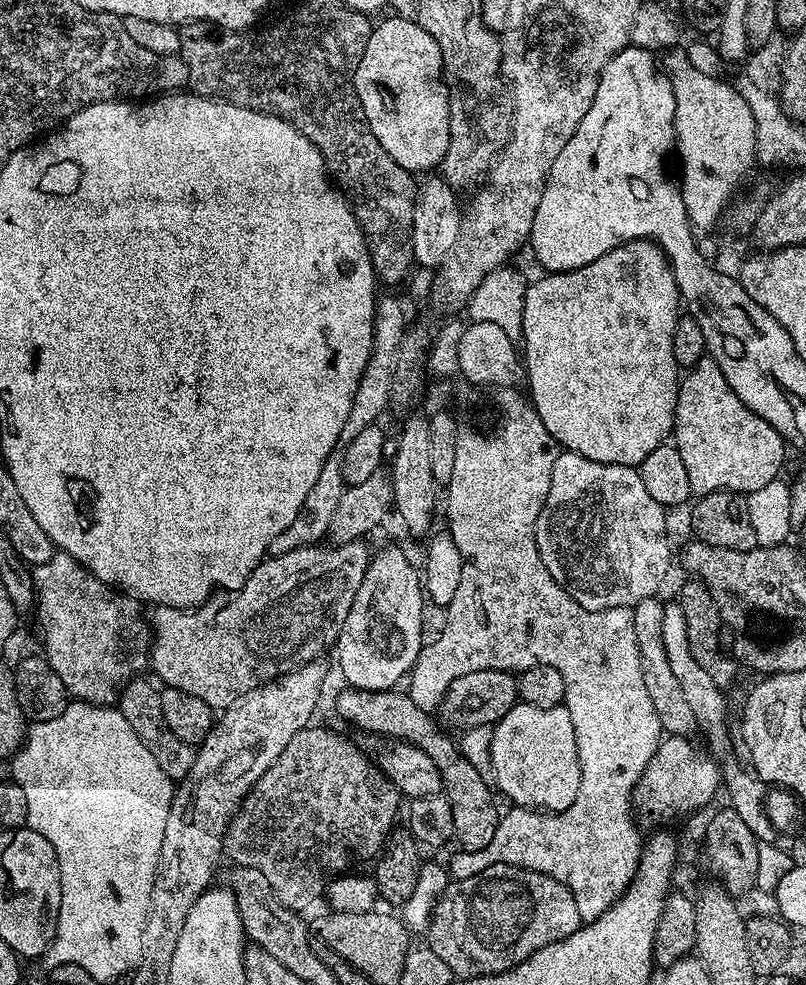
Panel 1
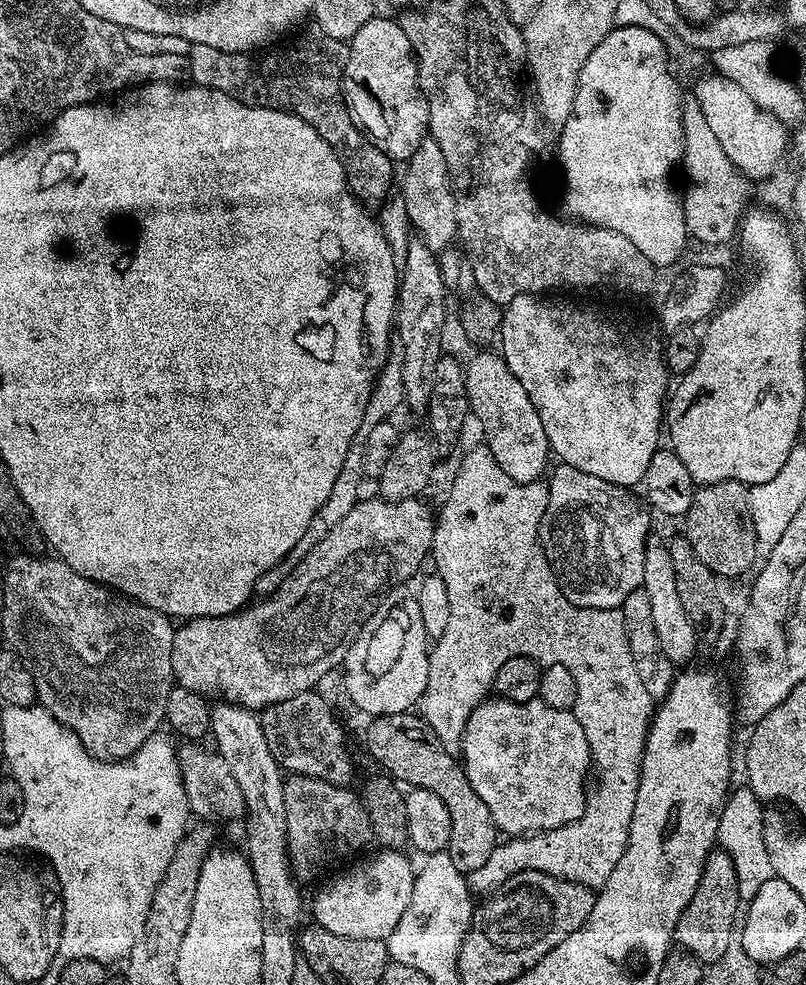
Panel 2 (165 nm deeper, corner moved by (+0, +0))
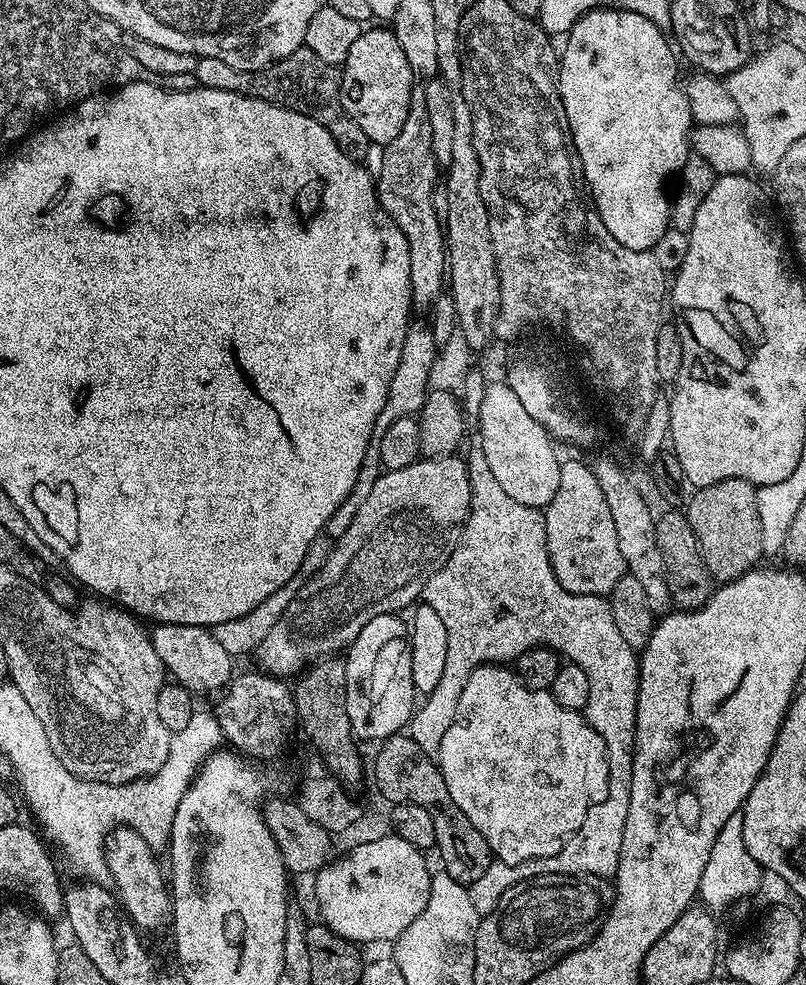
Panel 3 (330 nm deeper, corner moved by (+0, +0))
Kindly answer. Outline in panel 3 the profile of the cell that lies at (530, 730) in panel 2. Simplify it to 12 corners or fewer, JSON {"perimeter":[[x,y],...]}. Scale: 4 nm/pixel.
{"perimeter":[[475,668],[438,767],[507,864],[608,797],[587,715]]}

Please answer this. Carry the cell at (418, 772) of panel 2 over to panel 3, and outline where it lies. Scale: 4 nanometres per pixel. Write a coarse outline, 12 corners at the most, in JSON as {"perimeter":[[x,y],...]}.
{"perimeter":[[407,734],[370,776],[389,805],[430,814],[443,871],[465,886],[494,859],[454,806],[437,761]]}

